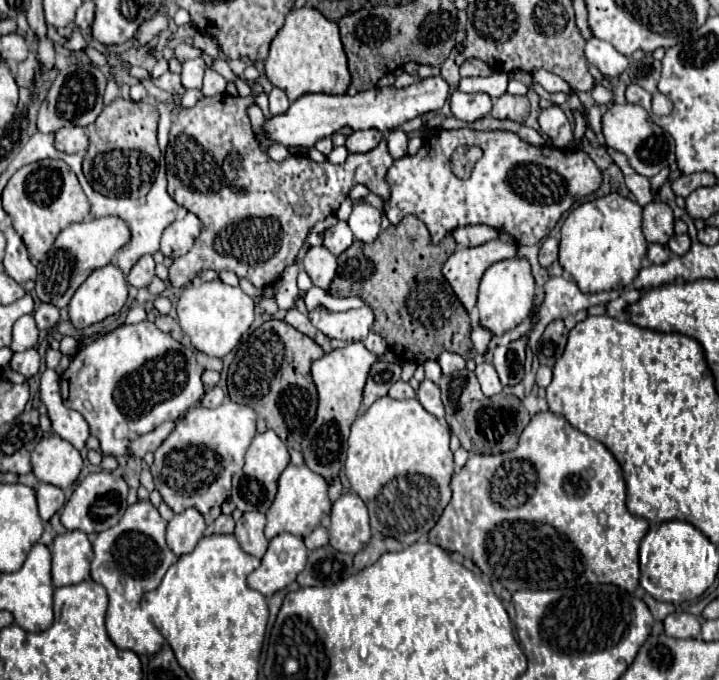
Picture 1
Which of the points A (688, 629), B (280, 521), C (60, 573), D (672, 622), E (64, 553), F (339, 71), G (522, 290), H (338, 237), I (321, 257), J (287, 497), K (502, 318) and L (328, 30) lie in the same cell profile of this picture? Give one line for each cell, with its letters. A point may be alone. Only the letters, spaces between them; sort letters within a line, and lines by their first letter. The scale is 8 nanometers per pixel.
A D
B J
C E
F L
G K
H
I

